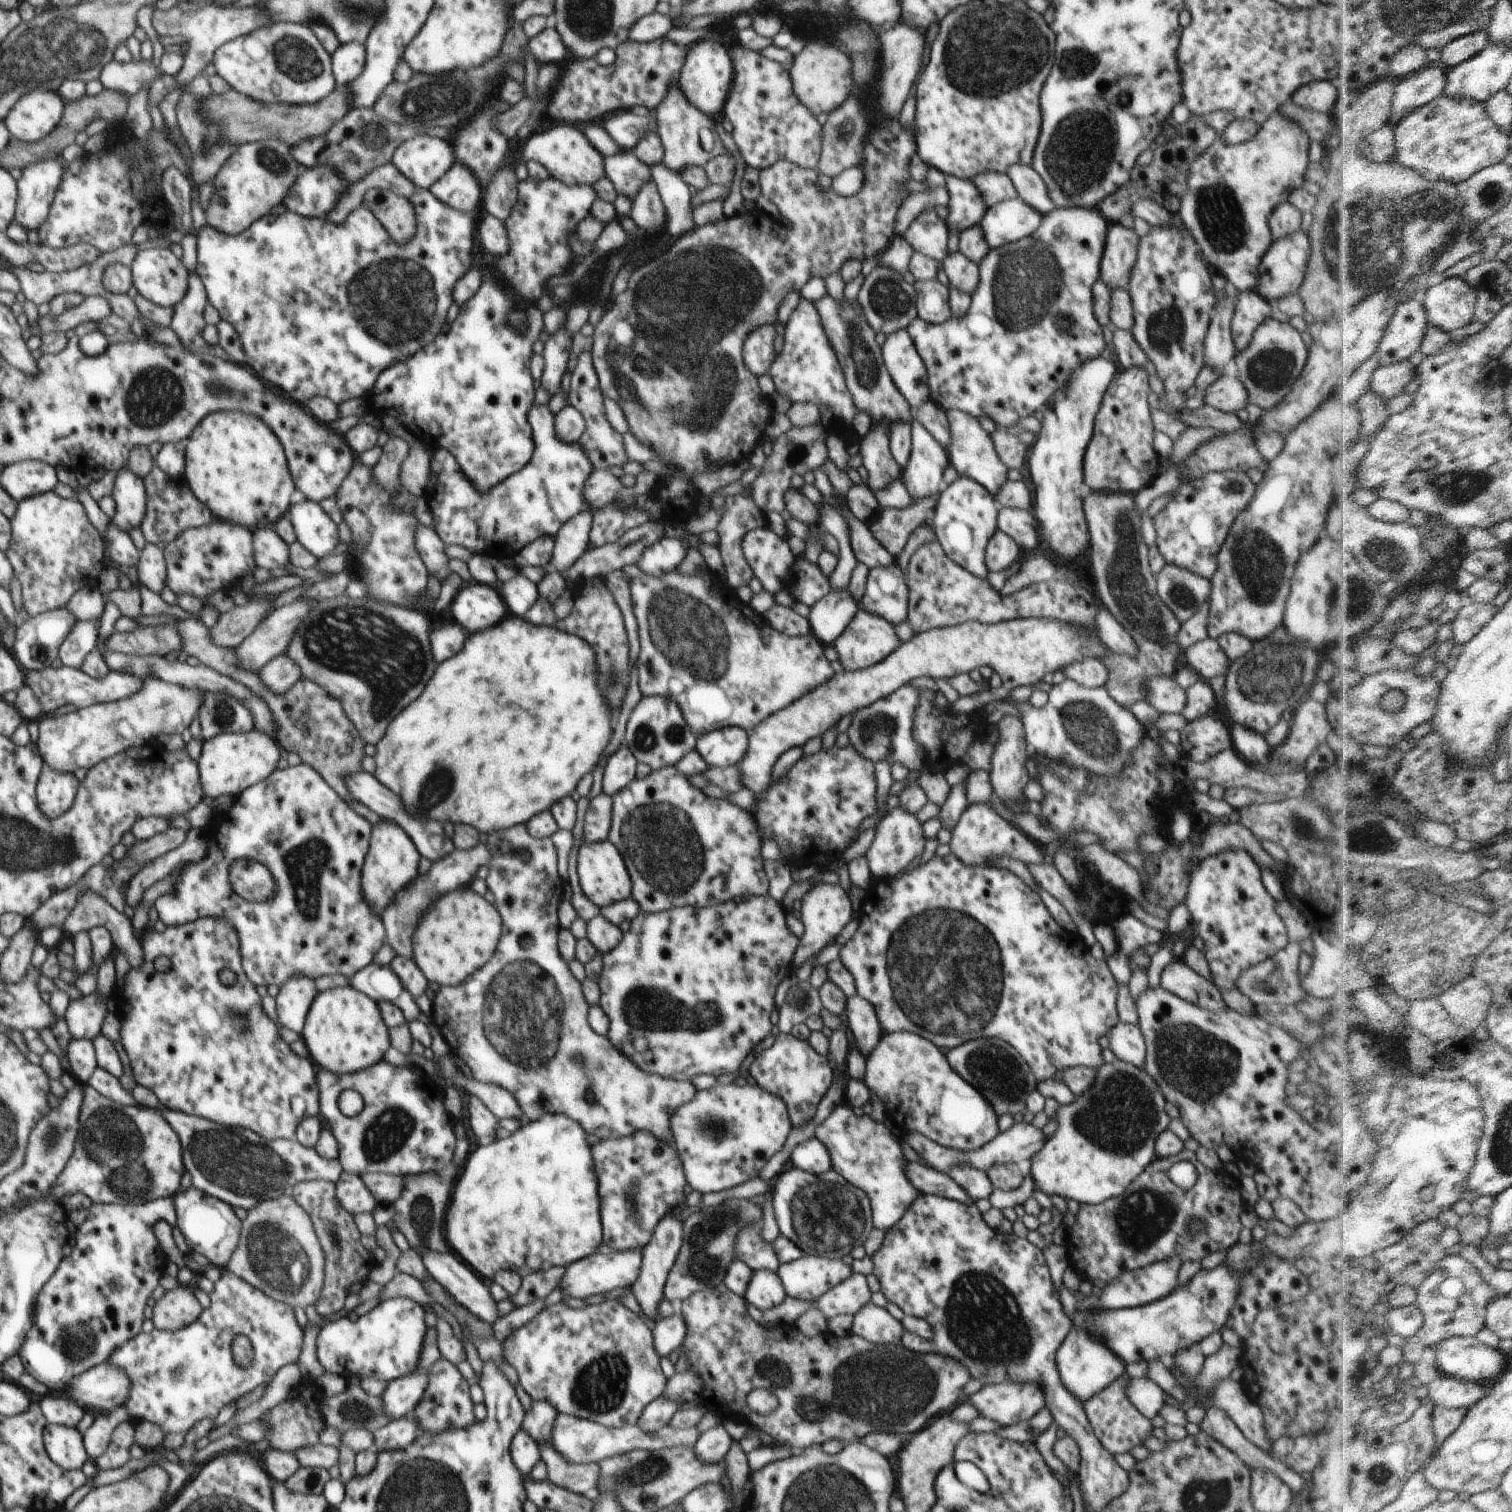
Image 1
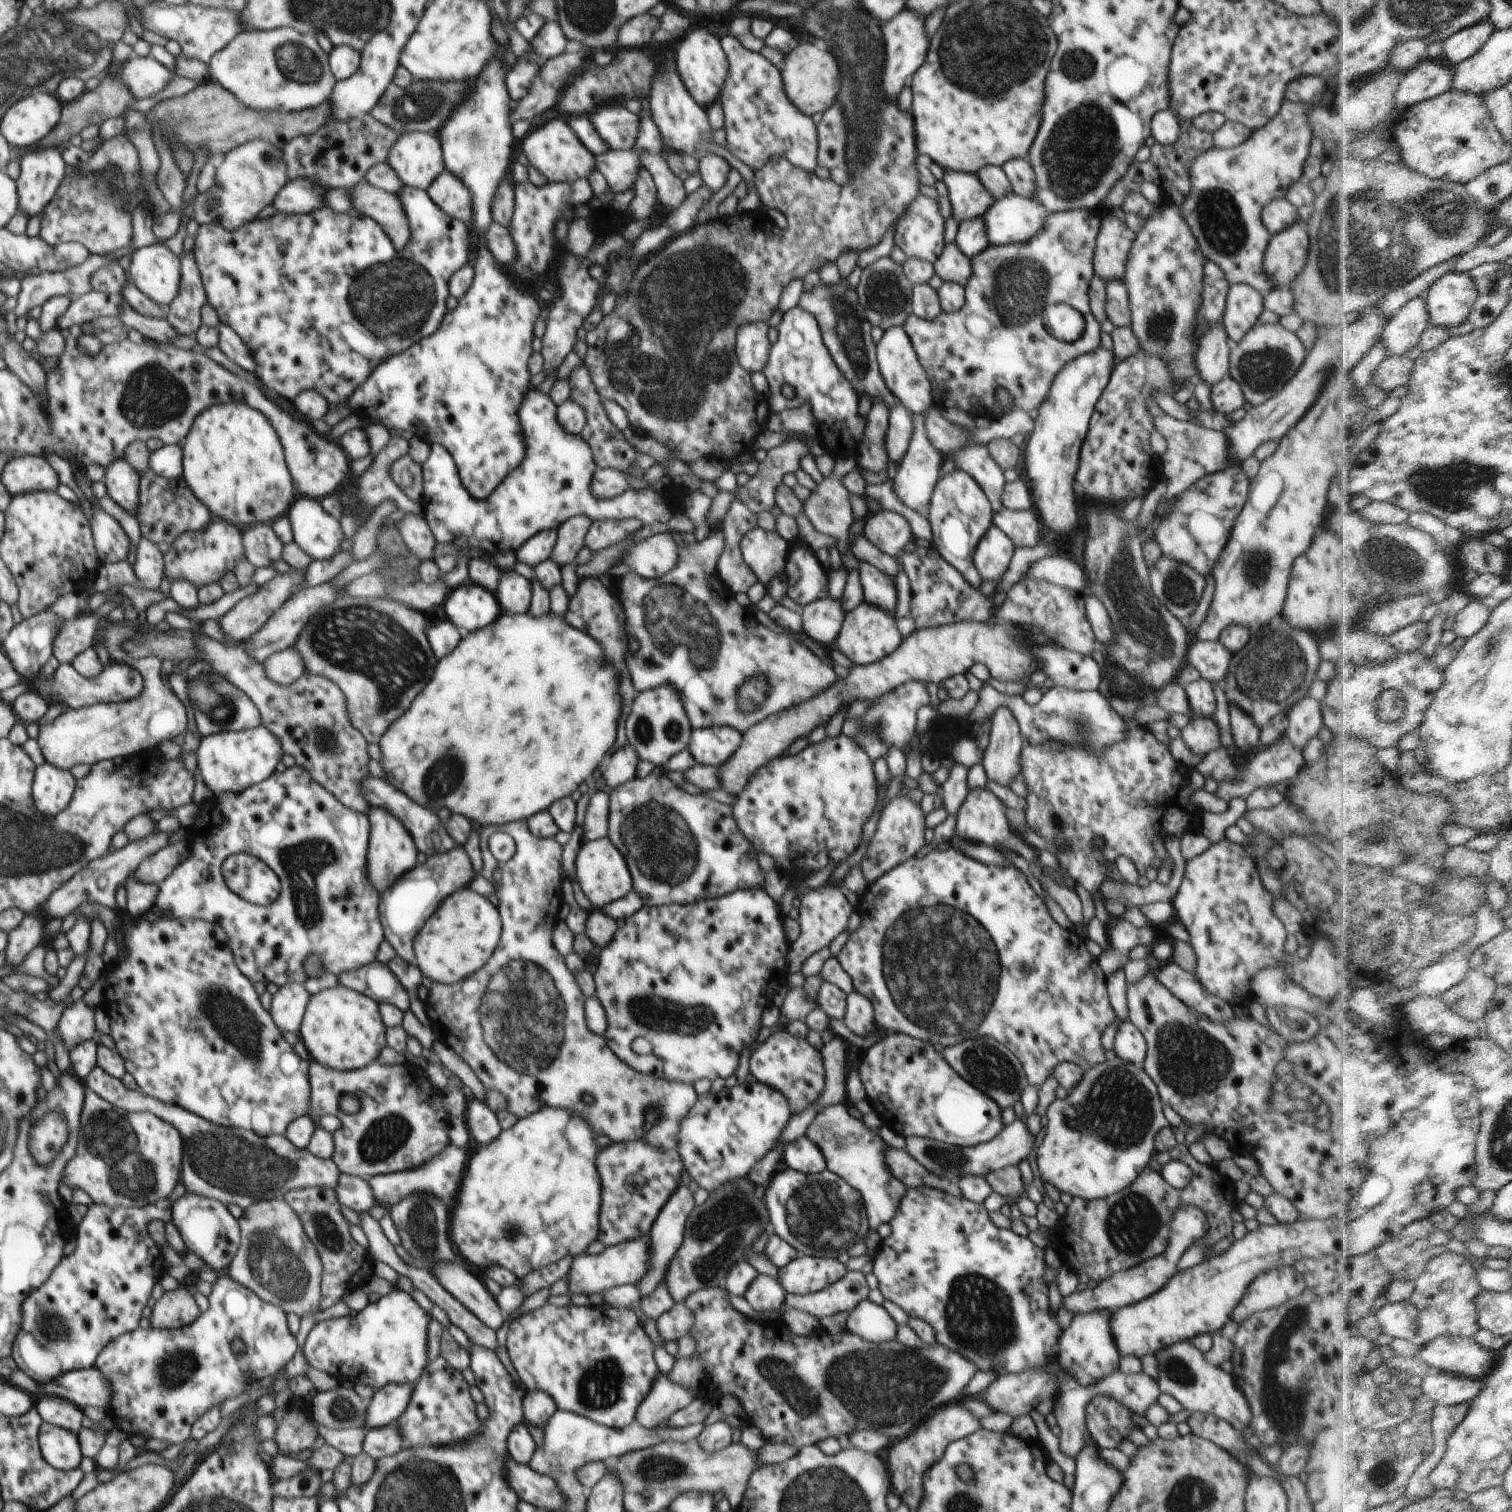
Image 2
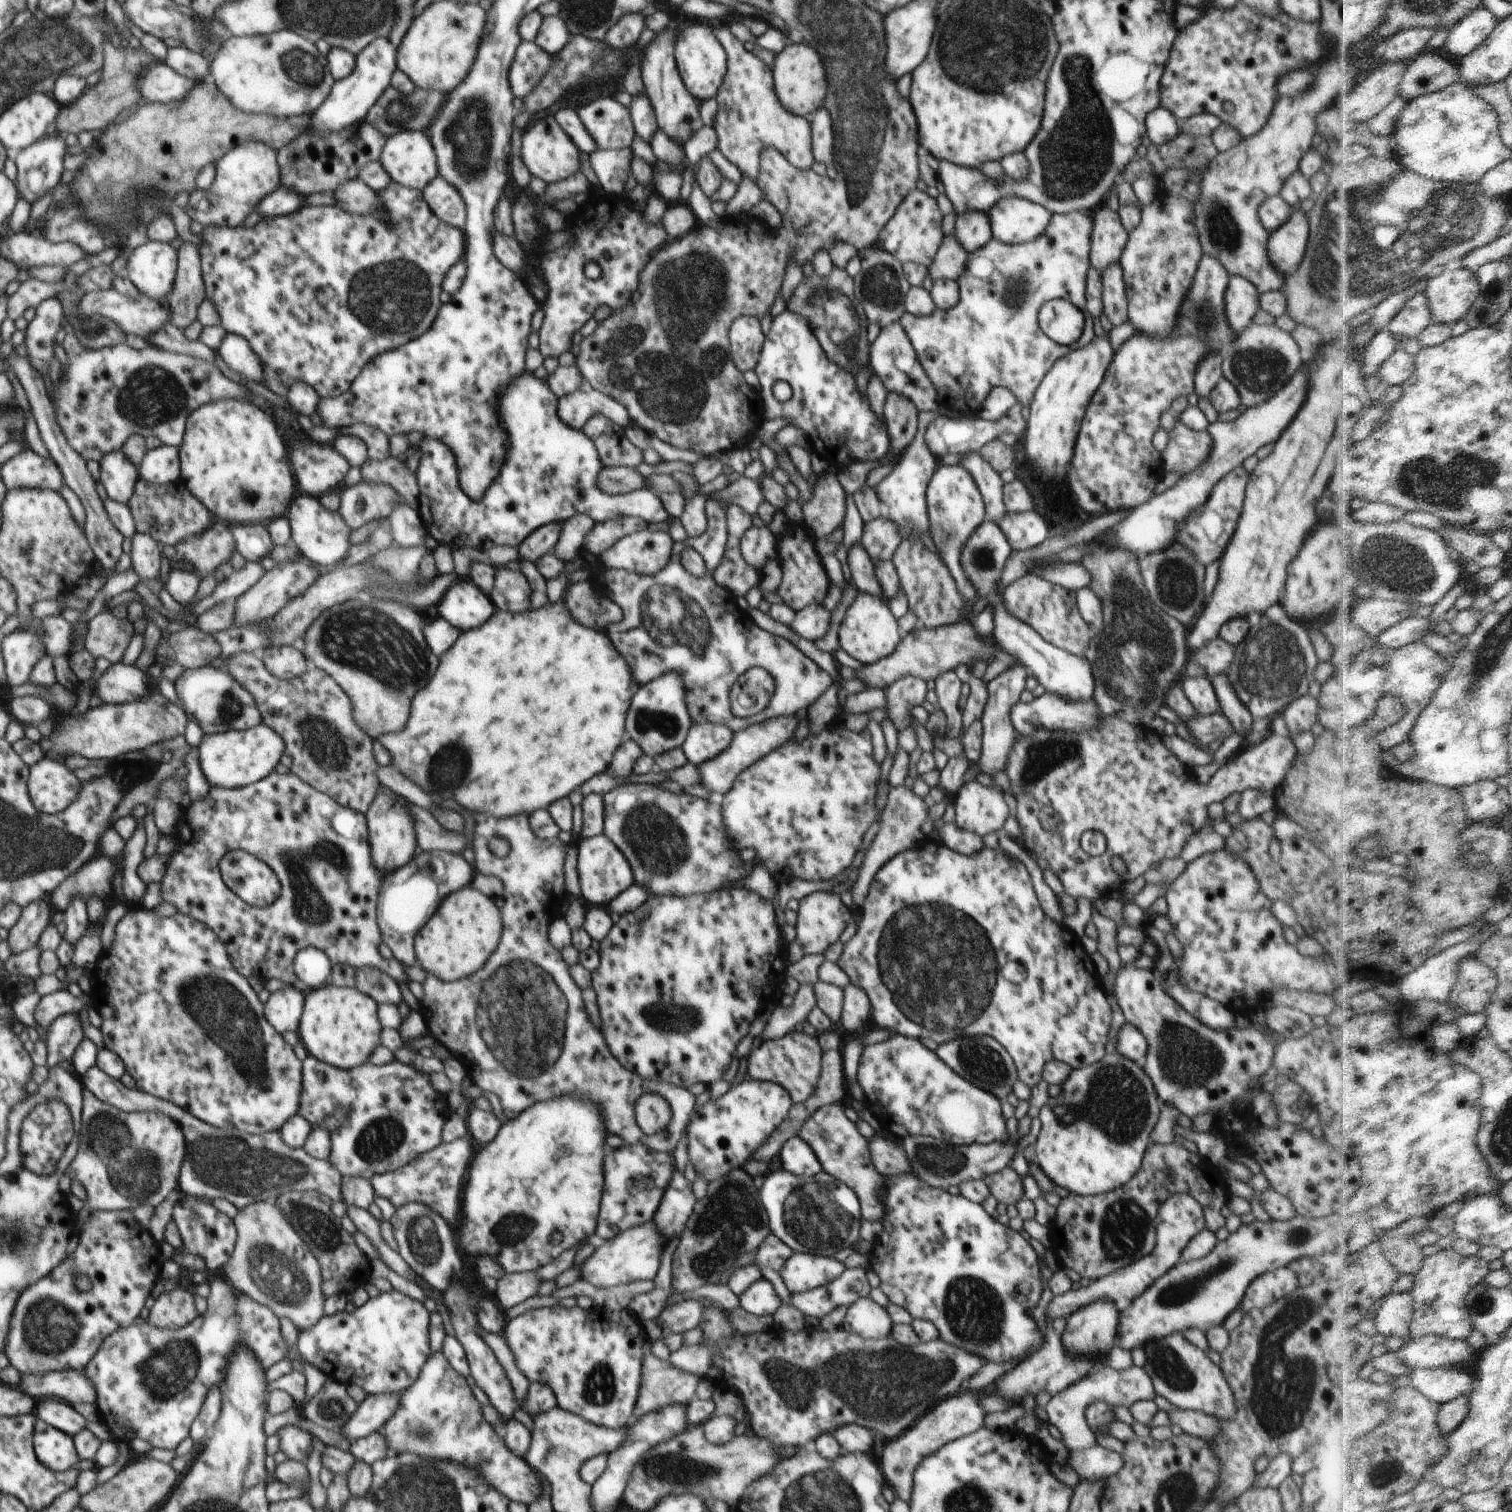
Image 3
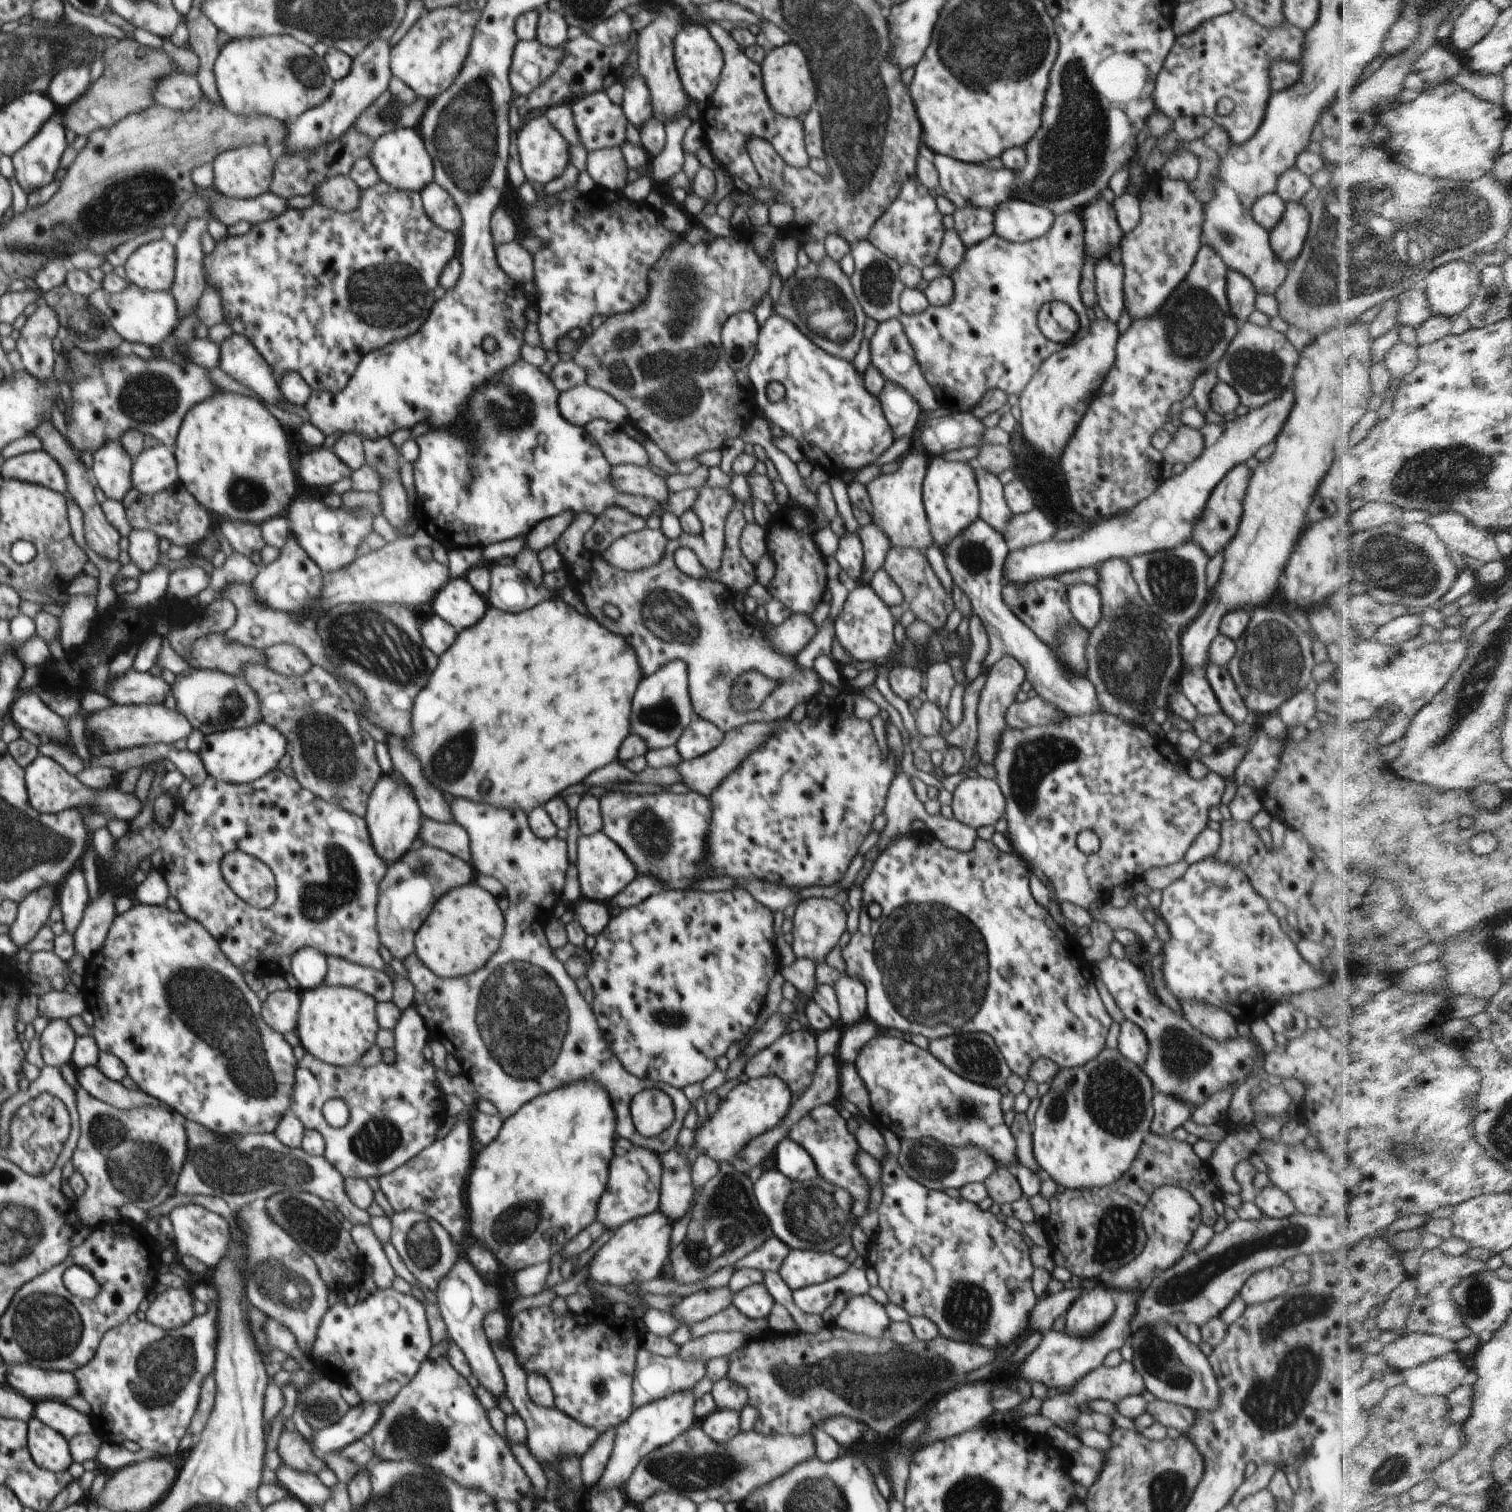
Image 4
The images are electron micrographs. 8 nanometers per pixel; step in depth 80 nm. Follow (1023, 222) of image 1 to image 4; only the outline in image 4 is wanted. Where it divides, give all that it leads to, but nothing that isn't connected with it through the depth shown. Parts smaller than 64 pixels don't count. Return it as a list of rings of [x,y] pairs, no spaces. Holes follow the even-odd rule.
[[[1009,199],[993,211],[995,234],[1012,243],[1037,240],[1050,232],[1055,215],[1044,206]]]

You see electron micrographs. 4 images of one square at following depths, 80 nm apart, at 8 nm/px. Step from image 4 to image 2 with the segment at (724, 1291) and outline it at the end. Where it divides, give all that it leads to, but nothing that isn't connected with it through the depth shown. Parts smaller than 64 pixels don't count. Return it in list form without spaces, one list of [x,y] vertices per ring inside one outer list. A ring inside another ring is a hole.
[[[675,1302],[669,1312],[664,1312],[656,1322],[662,1342],[679,1341],[683,1336],[689,1335],[694,1324],[694,1314],[686,1304]]]

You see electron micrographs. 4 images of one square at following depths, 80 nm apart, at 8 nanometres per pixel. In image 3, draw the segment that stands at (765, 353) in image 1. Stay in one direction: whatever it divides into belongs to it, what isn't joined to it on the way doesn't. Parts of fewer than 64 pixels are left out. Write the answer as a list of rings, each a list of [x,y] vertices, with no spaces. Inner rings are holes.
[[[754,316],[736,318],[728,330],[730,360],[734,366],[745,373],[753,370],[760,360],[760,350],[764,344],[764,334],[760,319]]]

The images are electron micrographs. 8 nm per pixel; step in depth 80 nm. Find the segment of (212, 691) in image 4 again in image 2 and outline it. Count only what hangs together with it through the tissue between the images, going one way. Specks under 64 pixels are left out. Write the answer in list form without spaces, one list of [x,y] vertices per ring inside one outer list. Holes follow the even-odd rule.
[[[206,670],[200,676],[191,677],[186,688],[191,704],[196,704],[212,722],[210,726],[204,726],[208,732],[200,732],[201,737],[220,732],[244,731],[261,725],[261,715],[252,700],[230,680],[216,672]]]

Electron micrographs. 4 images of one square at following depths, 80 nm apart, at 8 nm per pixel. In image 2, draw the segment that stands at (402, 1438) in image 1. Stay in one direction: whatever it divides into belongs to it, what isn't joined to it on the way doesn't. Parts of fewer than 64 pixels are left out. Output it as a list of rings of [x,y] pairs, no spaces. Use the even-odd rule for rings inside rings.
[[[392,1423],[380,1428],[370,1428],[364,1436],[362,1451],[366,1452],[372,1460],[392,1456],[402,1450],[402,1434],[398,1424]]]

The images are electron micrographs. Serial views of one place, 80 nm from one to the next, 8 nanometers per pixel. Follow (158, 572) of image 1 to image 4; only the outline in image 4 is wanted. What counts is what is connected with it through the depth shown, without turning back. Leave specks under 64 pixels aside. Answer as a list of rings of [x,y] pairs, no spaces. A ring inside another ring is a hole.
[[[132,529],[130,535],[124,540],[131,562],[144,572],[155,568],[159,557],[159,544],[161,539],[147,529]]]

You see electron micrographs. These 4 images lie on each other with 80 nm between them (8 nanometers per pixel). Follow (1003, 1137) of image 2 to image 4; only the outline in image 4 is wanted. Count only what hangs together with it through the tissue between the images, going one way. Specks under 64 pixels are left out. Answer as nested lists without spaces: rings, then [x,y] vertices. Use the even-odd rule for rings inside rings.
[[[934,1138],[900,1139],[900,1152],[897,1162],[912,1180],[932,1191],[944,1191],[947,1188],[960,1189],[971,1183],[984,1183],[986,1178],[997,1170],[996,1160],[978,1146],[945,1145]]]

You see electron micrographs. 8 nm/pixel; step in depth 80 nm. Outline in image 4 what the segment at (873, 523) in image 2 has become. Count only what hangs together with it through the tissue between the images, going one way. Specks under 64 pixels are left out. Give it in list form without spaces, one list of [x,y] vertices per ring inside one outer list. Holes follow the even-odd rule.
[[[868,524],[857,531],[864,552],[864,568],[862,568],[862,578],[858,580],[858,585],[868,585],[874,574],[880,570],[886,554],[891,550],[890,538],[874,524]]]

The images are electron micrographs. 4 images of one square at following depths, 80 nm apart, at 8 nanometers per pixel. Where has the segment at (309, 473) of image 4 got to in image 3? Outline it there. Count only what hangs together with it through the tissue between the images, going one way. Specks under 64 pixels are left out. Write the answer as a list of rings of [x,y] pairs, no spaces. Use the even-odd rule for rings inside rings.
[[[308,440],[309,443],[297,441],[296,445],[292,444],[292,448],[288,448],[290,467],[301,493],[320,497],[334,488],[341,490],[344,477],[350,470],[348,462],[331,443]]]

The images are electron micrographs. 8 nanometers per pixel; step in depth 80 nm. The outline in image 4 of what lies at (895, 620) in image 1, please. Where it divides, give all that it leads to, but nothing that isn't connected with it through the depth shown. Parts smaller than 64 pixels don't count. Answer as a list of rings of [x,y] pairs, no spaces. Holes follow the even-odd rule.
[[[844,532],[838,540],[838,550],[834,558],[850,579],[858,583],[864,568],[864,552],[857,532]]]

